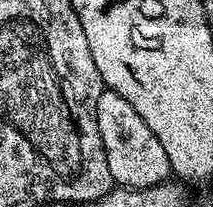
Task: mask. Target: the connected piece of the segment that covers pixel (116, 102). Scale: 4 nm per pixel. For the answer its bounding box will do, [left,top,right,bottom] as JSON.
[94,88,172,188]

